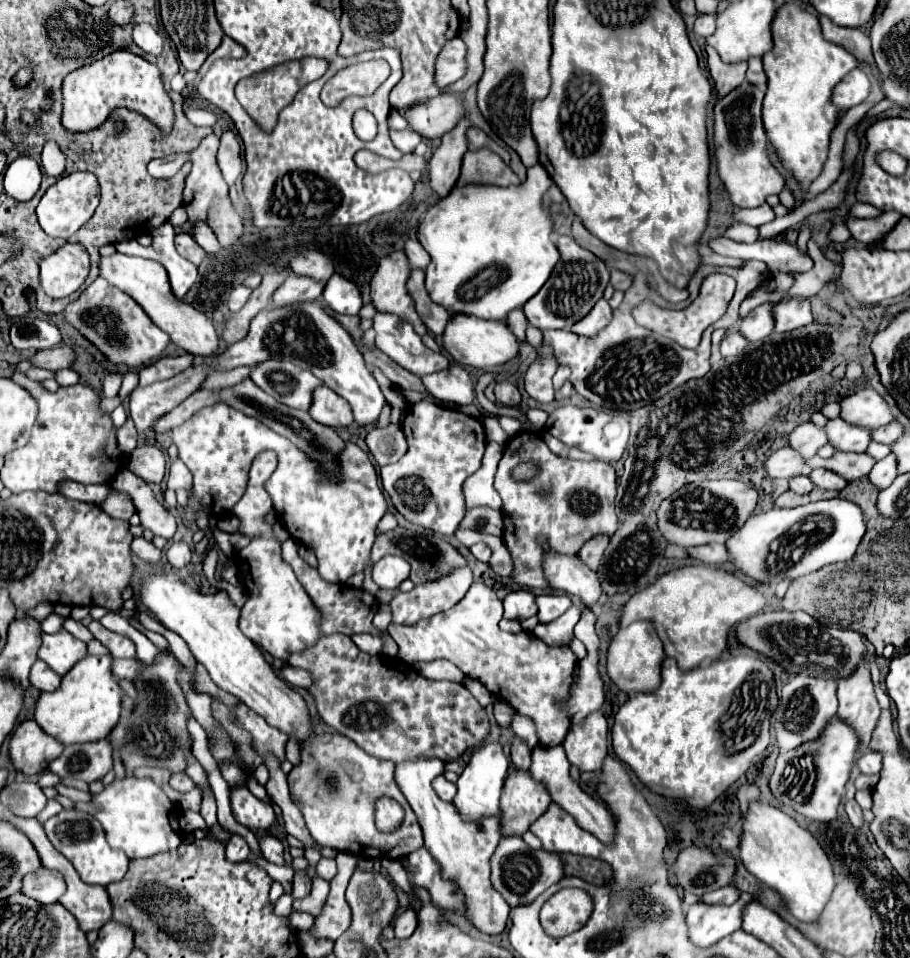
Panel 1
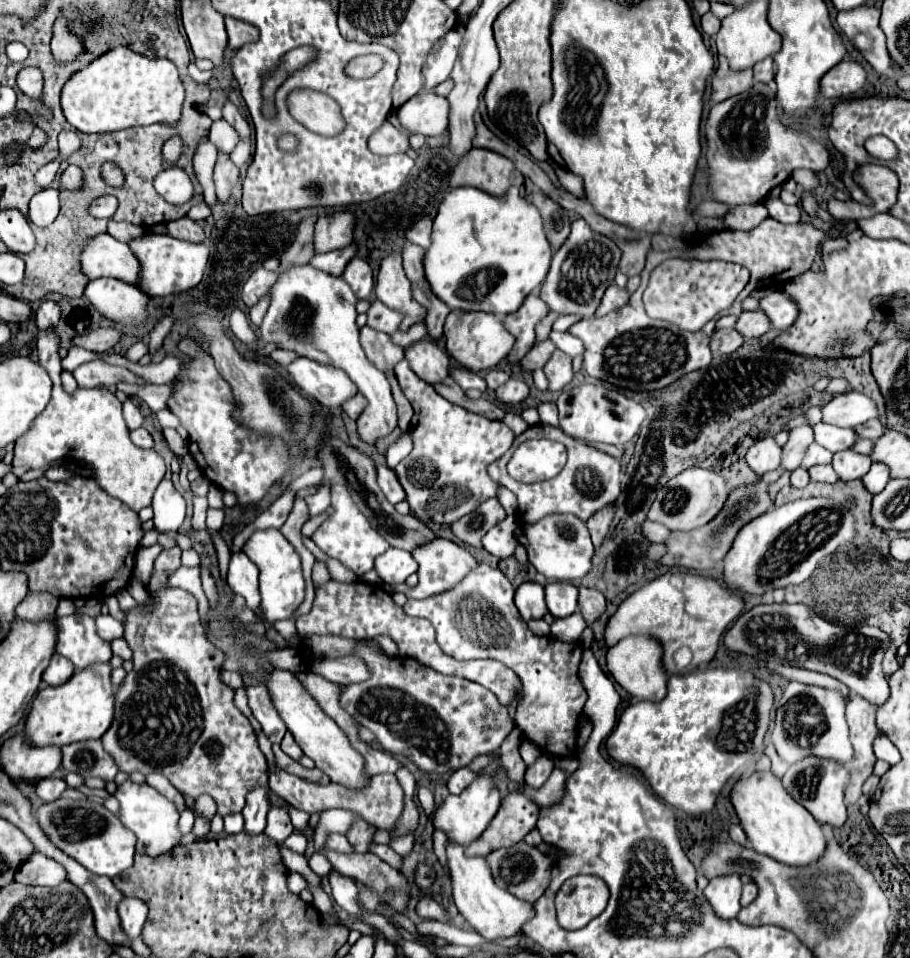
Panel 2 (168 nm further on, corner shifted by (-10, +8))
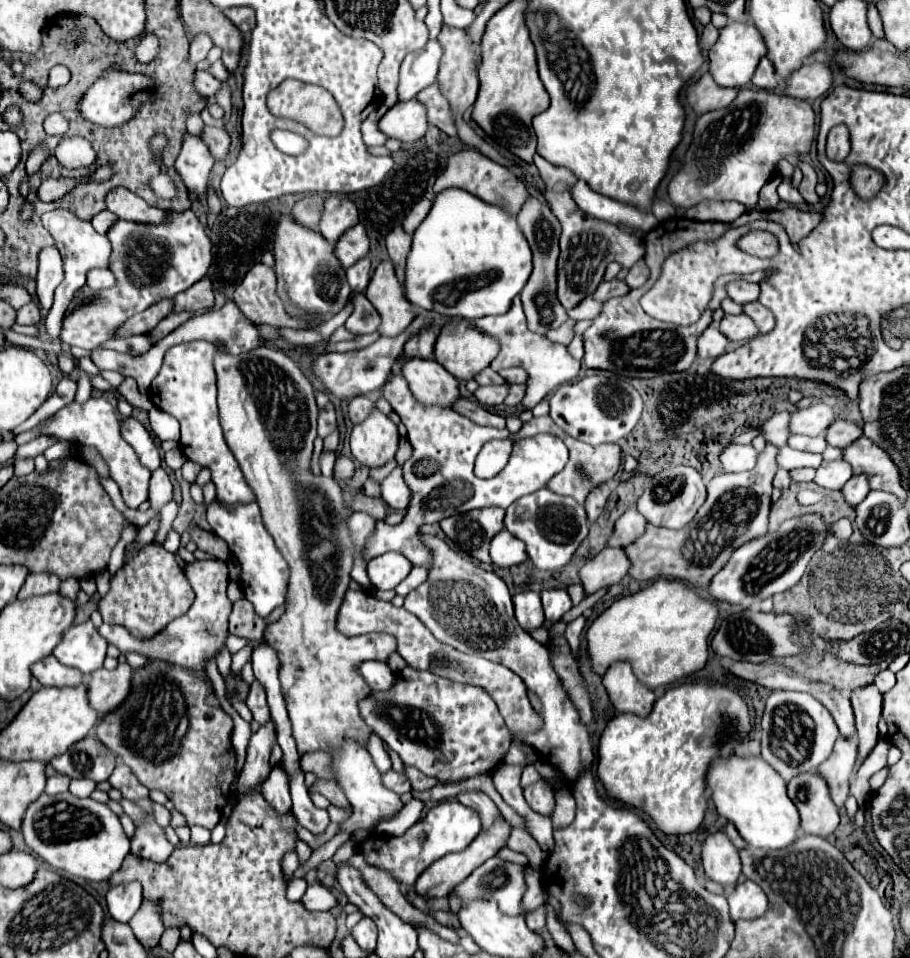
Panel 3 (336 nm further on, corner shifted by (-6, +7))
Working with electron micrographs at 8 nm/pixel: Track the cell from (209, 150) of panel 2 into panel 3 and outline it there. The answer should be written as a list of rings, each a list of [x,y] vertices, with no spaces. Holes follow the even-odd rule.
[[[189,112],[189,114],[187,114],[187,130],[189,130],[191,134],[195,134],[195,136],[201,134],[201,130],[203,130],[203,120],[201,120],[201,114],[199,114],[199,112]]]

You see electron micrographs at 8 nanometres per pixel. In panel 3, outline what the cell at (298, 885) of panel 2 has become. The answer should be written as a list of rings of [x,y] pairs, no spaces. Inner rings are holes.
[[[347,740],[347,742],[343,742],[343,746],[341,746],[337,752],[331,752],[331,756],[333,756],[333,762],[335,762],[333,768],[335,768],[337,778],[339,778],[337,782],[339,782],[339,786],[345,790],[347,800],[349,800],[351,806],[353,806],[353,814],[351,814],[349,820],[345,820],[345,822],[341,824],[341,826],[343,826],[341,834],[337,834],[333,840],[329,840],[329,842],[323,844],[319,850],[315,850],[313,856],[309,858],[309,862],[307,862],[305,866],[297,868],[295,878],[303,878],[311,868],[315,868],[315,866],[319,866],[321,862],[329,860],[329,858],[335,854],[335,850],[337,850],[345,840],[351,838],[351,834],[353,834],[355,830],[369,830],[369,832],[371,832],[377,822],[399,814],[401,808],[405,806],[405,804],[401,802],[399,794],[395,794],[395,792],[391,792],[391,790],[387,790],[387,788],[383,786],[381,774],[379,774],[379,770],[375,768],[375,764],[373,764],[373,760],[371,760],[371,756],[369,756],[369,752],[367,752],[365,748],[361,748],[361,746],[355,744],[353,740]]]

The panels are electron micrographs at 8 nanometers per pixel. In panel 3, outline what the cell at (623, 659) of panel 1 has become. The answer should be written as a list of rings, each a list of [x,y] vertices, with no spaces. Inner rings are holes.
[[[629,662],[613,664],[603,676],[603,686],[617,712],[635,714],[641,718],[651,714],[655,694],[635,678]]]

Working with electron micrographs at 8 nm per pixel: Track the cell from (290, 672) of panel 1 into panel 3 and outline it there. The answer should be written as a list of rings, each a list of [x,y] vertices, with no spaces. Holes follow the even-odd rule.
[[[363,662],[361,674],[373,690],[383,690],[383,692],[391,690],[397,680],[397,674],[383,662]]]

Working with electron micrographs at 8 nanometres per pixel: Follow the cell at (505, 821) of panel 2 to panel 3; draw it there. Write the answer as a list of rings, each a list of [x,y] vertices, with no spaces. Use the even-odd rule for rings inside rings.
[[[499,820],[495,822],[495,826],[491,826],[491,830],[487,832],[481,832],[465,850],[461,852],[453,852],[453,854],[447,854],[443,860],[437,860],[433,862],[415,882],[415,892],[425,898],[425,900],[431,900],[431,898],[443,898],[443,896],[449,896],[449,892],[459,884],[463,882],[475,868],[479,868],[487,858],[491,858],[493,854],[497,854],[499,848],[503,848],[507,844],[507,838],[509,838],[509,832],[511,832],[511,826],[507,820]]]

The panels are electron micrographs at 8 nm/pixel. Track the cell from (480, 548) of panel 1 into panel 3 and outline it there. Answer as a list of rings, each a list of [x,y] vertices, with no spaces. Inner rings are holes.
[[[501,530],[491,540],[491,560],[499,568],[511,568],[517,564],[523,564],[527,560],[527,550],[519,538],[509,534],[507,530]]]

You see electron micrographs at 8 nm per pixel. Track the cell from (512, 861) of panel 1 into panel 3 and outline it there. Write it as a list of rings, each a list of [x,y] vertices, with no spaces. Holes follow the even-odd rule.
[[[489,858],[459,886],[455,886],[453,894],[461,900],[461,906],[471,900],[497,900],[499,910],[511,916],[523,912],[521,898],[525,890],[523,866],[501,858]]]

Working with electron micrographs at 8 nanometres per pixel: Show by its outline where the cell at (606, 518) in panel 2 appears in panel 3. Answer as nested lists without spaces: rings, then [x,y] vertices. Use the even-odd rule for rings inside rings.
[[[599,484],[597,488],[593,488],[585,500],[585,510],[587,510],[587,516],[589,516],[589,522],[595,522],[595,518],[599,518],[599,514],[603,512],[605,508],[605,502],[609,498],[611,490],[607,484]]]

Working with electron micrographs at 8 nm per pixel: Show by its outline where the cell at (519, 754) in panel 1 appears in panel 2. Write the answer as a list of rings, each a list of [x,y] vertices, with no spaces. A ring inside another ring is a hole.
[[[539,755],[533,765],[527,767],[525,771],[525,783],[533,789],[539,789],[551,775],[553,771],[553,759],[549,755]]]

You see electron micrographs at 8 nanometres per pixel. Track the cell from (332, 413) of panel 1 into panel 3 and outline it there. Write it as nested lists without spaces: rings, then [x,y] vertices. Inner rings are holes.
[[[357,396],[349,404],[349,418],[353,424],[359,424],[371,414],[371,410],[373,410],[373,402],[367,396]]]

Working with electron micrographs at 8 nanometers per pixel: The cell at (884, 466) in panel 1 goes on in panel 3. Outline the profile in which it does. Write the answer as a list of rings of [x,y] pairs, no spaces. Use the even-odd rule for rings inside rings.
[[[861,476],[861,478],[851,478],[845,486],[843,486],[843,498],[845,498],[845,504],[849,506],[857,506],[867,494],[869,494],[869,486],[867,486],[867,480]]]

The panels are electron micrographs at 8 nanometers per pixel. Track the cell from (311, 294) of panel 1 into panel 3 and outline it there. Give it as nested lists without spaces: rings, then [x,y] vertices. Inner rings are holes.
[[[355,224],[337,242],[337,258],[341,260],[343,268],[351,268],[367,252],[369,252],[369,236],[363,224]]]

